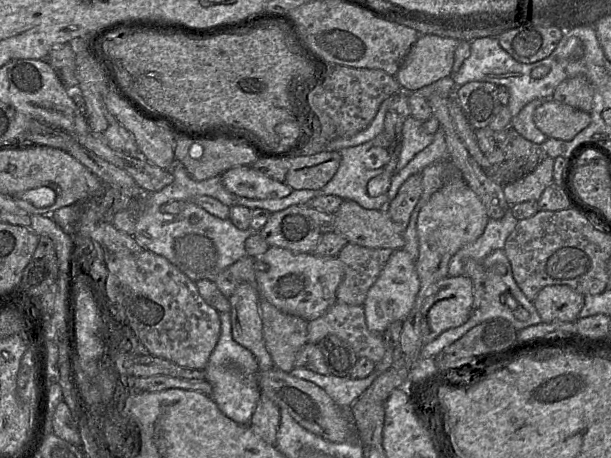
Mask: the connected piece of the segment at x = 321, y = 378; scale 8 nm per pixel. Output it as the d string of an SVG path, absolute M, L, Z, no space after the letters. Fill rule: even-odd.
M295 367L292 376L310 381L322 388L339 406L352 406L354 401L372 384L380 375L373 371L368 377L354 379L351 377L337 377L335 375L322 375L311 370Z

